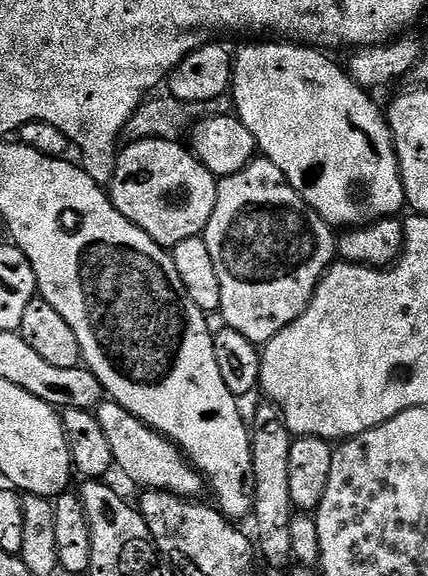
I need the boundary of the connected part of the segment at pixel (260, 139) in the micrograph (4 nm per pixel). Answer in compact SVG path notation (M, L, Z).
M247 41L247 44L233 55L233 66L231 69L231 89L229 98L233 104L234 114L243 122L245 129L253 133L255 146L261 152L262 158L273 161L281 173L289 181L289 185L301 196L309 206L314 209L325 222L331 224L335 229L350 229L353 227L365 227L368 223L375 223L378 219L390 219L398 216L399 210L404 210L405 200L403 198L403 182L399 172L399 158L395 152L395 141L391 137L391 127L387 124L387 116L384 108L379 108L370 99L368 92L358 87L350 74L343 71L330 59L330 54L322 50L292 43L290 41Z

